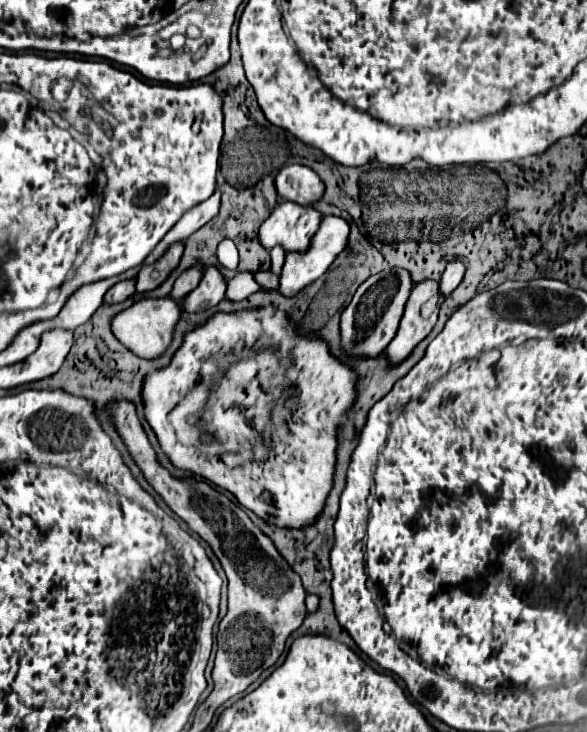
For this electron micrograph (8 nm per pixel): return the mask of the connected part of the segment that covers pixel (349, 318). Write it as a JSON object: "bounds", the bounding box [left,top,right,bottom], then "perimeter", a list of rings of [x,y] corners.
{"bounds":[341,269,413,359],"perimeter":[[[385,269],[359,285],[353,301],[341,313],[341,349],[347,357],[373,359],[383,353],[383,349],[397,333],[399,319],[403,315],[405,301],[409,299],[411,287],[413,283],[405,269]]]}

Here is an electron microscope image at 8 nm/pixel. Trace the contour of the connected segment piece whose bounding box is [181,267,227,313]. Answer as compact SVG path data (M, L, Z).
M207 269L199 281L199 285L181 301L183 311L187 313L199 313L209 307L215 307L221 299L225 299L227 283L223 275L215 269Z

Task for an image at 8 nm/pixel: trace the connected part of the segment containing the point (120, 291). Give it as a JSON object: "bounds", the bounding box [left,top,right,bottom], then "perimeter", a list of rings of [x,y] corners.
{"bounds":[105,281,135,305],"perimeter":[[[121,281],[117,285],[113,285],[107,293],[105,293],[105,305],[115,305],[115,303],[121,303],[125,299],[129,299],[131,295],[135,293],[135,281]]]}

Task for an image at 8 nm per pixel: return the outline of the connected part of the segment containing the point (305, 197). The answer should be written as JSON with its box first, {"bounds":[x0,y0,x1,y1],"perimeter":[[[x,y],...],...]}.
{"bounds":[275,165,325,205],"perimeter":[[[305,165],[283,167],[275,177],[275,185],[277,185],[277,193],[283,199],[289,199],[301,205],[311,205],[319,201],[325,191],[325,185],[319,179],[319,175]]]}

